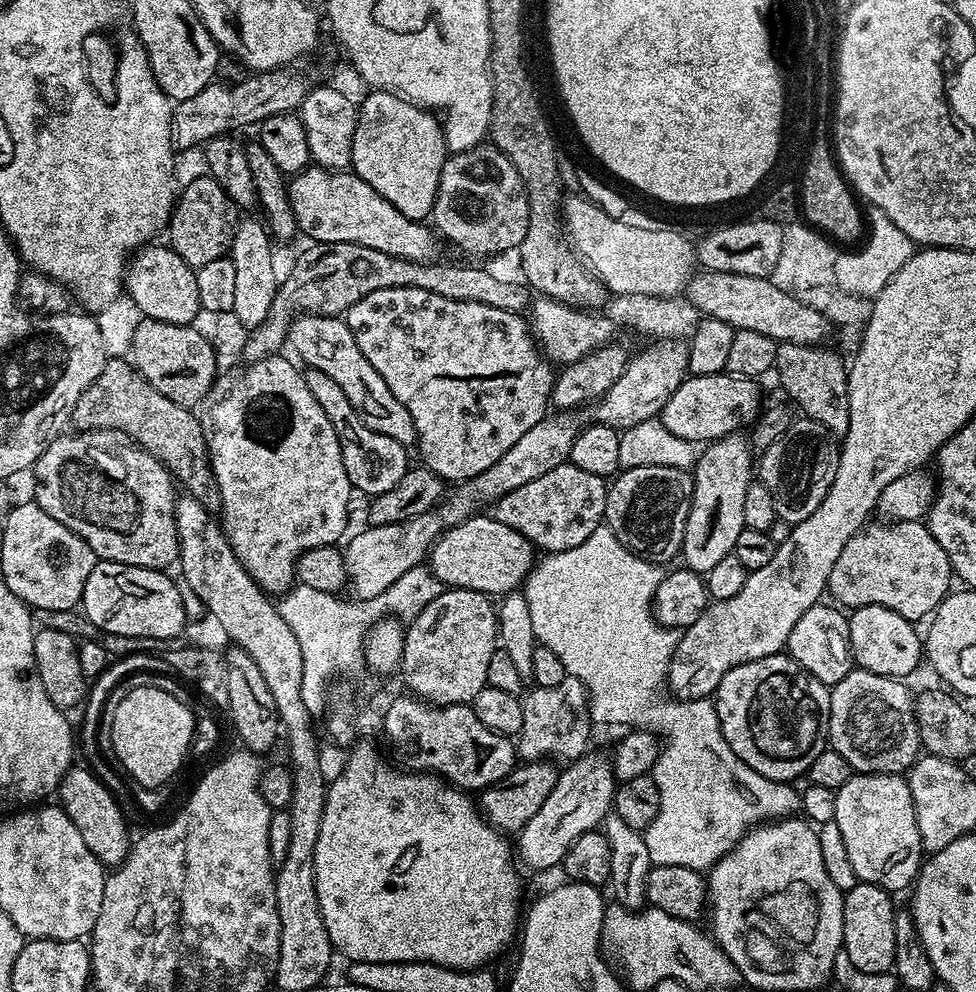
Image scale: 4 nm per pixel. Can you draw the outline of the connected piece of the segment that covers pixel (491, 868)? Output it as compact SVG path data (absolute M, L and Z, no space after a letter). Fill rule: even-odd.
M359 744L351 749L353 752L349 754L344 769L337 774L336 781L328 784L322 826L318 830L318 846L314 850L318 906L322 910L322 922L326 922L326 934L330 934L333 949L339 955L341 952L348 962L430 962L443 968L483 969L487 960L494 959L511 942L515 932L517 935L518 925L522 920L521 869L514 859L513 845L512 848L508 845L509 837L501 834L484 819L473 797L472 800L468 797L471 795L467 791L449 784L447 780L435 774L401 770L399 767L391 768L376 753L374 745Z

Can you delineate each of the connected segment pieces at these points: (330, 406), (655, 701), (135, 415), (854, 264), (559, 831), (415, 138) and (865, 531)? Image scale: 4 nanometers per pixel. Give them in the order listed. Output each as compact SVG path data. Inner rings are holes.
M305 367L303 373L310 394L314 394L318 406L322 406L326 418L330 418L330 426L334 426L334 430L338 434L342 446L342 466L346 466L346 474L350 478L353 489L357 493L365 492L365 497L368 498L381 496L394 490L394 486L398 486L398 482L402 482L402 478L410 467L409 449L406 445L402 442L394 442L394 438L390 438L386 434L370 430L370 426L366 426L366 422L362 422L358 410L354 410L354 406L350 406L350 398L346 398L346 394L342 394L342 390L339 388L338 382L334 382L334 378L329 378L326 374L309 367Z
M607 526L596 528L594 534L590 534L590 538L586 538L586 542L582 542L582 546L574 546L570 550L553 552L540 559L535 561L532 571L528 573L528 579L522 585L526 606L530 606L530 619L534 626L534 634L537 641L543 647L554 650L554 654L558 654L558 659L561 660L567 675L578 678L584 683L588 691L588 709L597 725L604 723L628 724L624 726L631 726L633 729L646 732L654 732L662 738L660 753L650 773L653 782L658 786L660 809L654 818L654 822L650 822L650 826L643 829L646 850L650 850L650 858L653 865L686 866L687 868L692 868L695 872L703 873L705 870L711 869L713 864L717 864L735 844L740 842L740 839L747 832L751 832L753 828L765 822L775 822L781 818L791 817L795 813L792 811L797 811L800 808L800 792L797 789L792 789L795 787L791 783L783 780L771 780L762 774L758 774L758 770L750 770L750 766L746 766L746 762L742 762L742 758L738 758L738 754L734 754L734 750L730 750L730 742L726 742L726 738L722 734L716 706L711 699L678 700L669 698L666 695L664 687L668 678L668 667L672 661L672 655L676 653L681 633L675 628L664 627L652 615L652 599L662 582L662 578L666 575L665 569L661 565L651 564L649 560L643 560L638 553L629 550Z
M110 358L105 362L102 374L78 398L71 423L82 432L118 430L136 447L144 448L159 460L187 495L198 498L209 512L219 513L218 478L214 478L199 415L191 407L170 402L166 394L158 394L127 359Z
M875 210L869 213L866 216L870 225L866 239L859 245L861 248L857 252L844 250L839 253L837 262L834 263L834 278L841 293L849 292L852 296L874 298L888 285L890 278L894 278L894 274L898 274L902 266L906 266L913 254L914 245L910 238L906 238L906 234L902 234L902 230L898 230L898 226L894 226L894 222L890 222L890 218L886 218L886 214Z
M592 750L571 761L565 768L568 769L560 772L554 790L550 790L550 798L542 802L542 810L538 810L538 814L534 814L534 818L530 818L518 834L518 860L525 869L544 872L555 864L556 867L563 865L569 846L582 834L599 829L613 807L618 781L607 755L599 756Z
M389 92L367 93L364 101L359 101L356 113L356 129L352 139L351 171L361 176L386 202L390 202L406 218L424 222L432 215L434 198L438 190L438 182L442 174L442 166L446 159L446 145L443 127L433 113L426 108L419 108L400 96Z
M919 520L879 523L865 524L846 546L842 546L842 554L838 554L834 570L830 570L827 595L832 595L837 605L848 610L886 606L913 622L920 622L923 616L924 619L931 617L954 584L946 550L938 546L927 523Z

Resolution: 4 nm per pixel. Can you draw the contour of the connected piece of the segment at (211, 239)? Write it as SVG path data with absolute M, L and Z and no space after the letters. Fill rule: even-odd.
M204 175L179 189L166 229L167 243L190 267L198 269L206 266L206 262L214 262L214 258L229 255L241 219L236 203L228 197L226 190L222 190L211 176Z

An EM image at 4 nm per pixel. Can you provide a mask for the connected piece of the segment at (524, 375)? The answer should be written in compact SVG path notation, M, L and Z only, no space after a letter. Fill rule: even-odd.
M391 288L374 290L366 294L366 298L354 302L354 306L350 306L350 310L346 313L346 319L354 334L354 342L358 342L358 350L362 350L370 366L374 366L378 374L382 374L382 379L385 380L386 386L390 386L394 398L398 398L398 402L402 402L402 406L410 410L410 418L416 431L416 444L418 449L420 448L421 458L424 459L421 460L423 467L429 468L445 482L472 480L478 474L482 474L482 470L490 470L490 466L494 466L494 462L498 462L498 458L502 458L502 454L506 454L506 450L510 450L510 446L514 446L514 442L518 442L518 438L522 438L526 430L538 426L538 422L542 422L549 415L552 388L556 385L557 373L538 347L529 321L521 313L497 310L494 306L486 306L482 302L458 302L421 288Z

